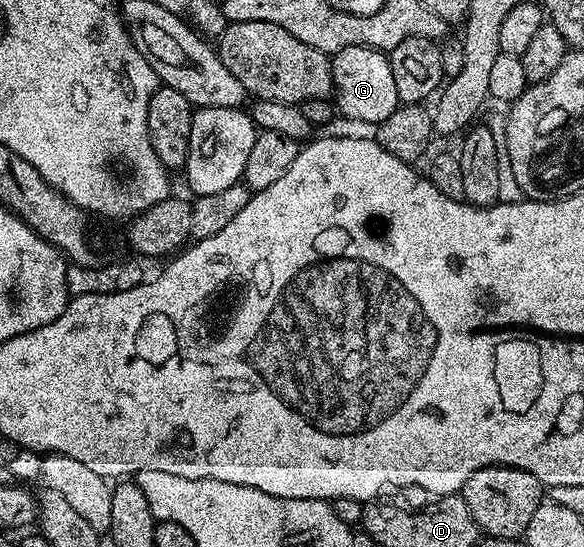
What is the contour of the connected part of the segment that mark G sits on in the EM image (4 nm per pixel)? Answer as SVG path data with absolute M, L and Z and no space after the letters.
M354 45L343 47L337 55L331 56L334 102L341 116L356 123L379 125L401 106L398 89L394 85L394 69L390 69L388 55L373 47Z

